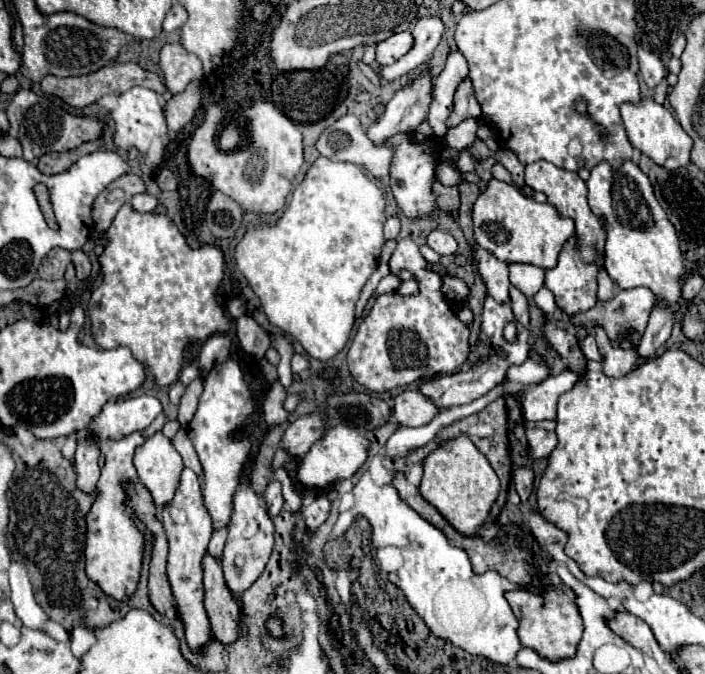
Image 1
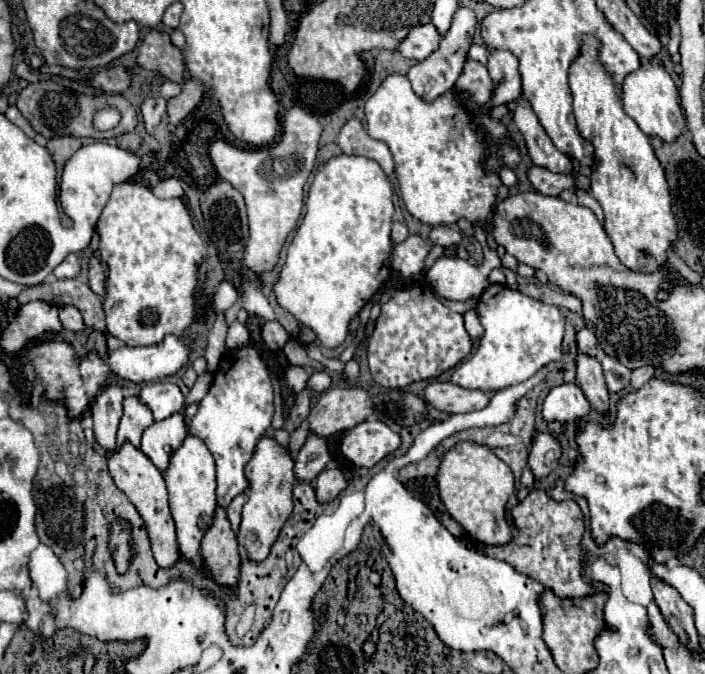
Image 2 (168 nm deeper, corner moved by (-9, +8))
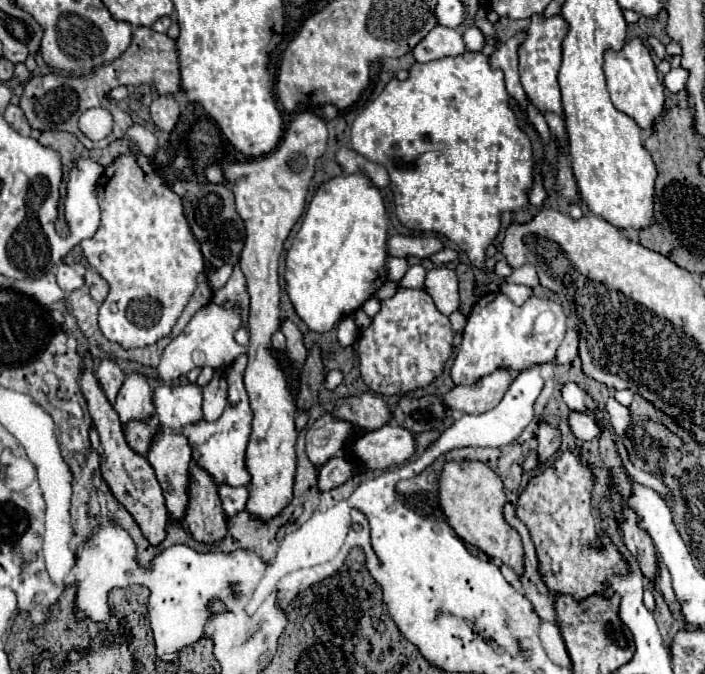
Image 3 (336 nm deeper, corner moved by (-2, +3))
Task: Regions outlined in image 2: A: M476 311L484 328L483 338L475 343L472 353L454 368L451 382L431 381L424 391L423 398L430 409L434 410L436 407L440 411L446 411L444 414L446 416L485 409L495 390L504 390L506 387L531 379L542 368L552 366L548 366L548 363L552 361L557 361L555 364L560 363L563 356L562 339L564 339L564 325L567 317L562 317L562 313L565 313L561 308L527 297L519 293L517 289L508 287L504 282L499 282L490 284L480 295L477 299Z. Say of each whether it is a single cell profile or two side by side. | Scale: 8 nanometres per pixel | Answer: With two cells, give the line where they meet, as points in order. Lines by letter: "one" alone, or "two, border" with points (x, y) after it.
A: two, border (450, 382), (469, 389), (481, 389), (491, 393)

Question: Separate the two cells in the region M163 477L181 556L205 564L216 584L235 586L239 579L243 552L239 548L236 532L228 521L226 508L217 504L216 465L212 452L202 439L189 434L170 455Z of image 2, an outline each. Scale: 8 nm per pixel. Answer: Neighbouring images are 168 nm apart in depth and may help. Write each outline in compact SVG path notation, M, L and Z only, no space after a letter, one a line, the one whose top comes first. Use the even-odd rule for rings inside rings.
M189 434L180 447L170 455L163 477L169 496L169 509L175 521L179 552L188 560L202 563L202 537L212 525L217 507L216 465L212 452L202 439Z
M217 504L212 525L202 537L200 555L216 584L236 585L243 552L228 521L226 508L220 504Z

